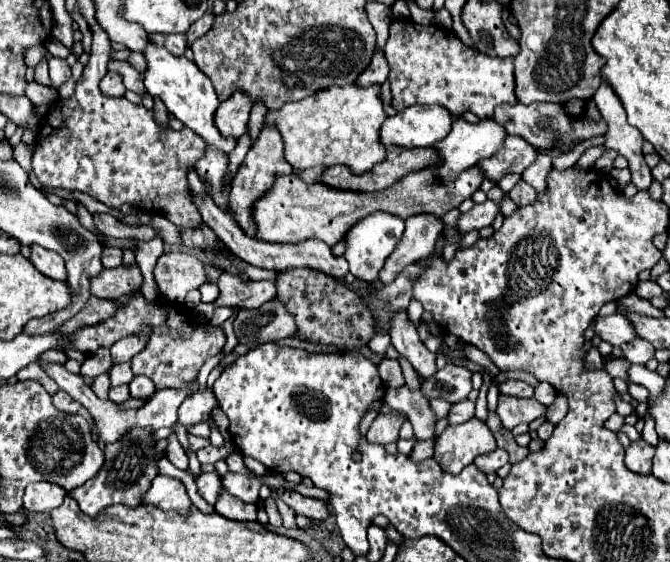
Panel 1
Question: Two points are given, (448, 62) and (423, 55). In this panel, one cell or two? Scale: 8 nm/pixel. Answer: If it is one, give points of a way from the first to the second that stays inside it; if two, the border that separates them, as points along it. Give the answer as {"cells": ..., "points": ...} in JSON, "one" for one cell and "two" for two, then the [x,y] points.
{"cells":"one","points":[[436,56]]}

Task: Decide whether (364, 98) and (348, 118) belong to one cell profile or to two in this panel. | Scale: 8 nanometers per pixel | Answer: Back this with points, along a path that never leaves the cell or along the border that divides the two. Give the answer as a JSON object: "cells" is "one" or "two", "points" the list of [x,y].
{"cells":"one","points":[[361,108]]}

